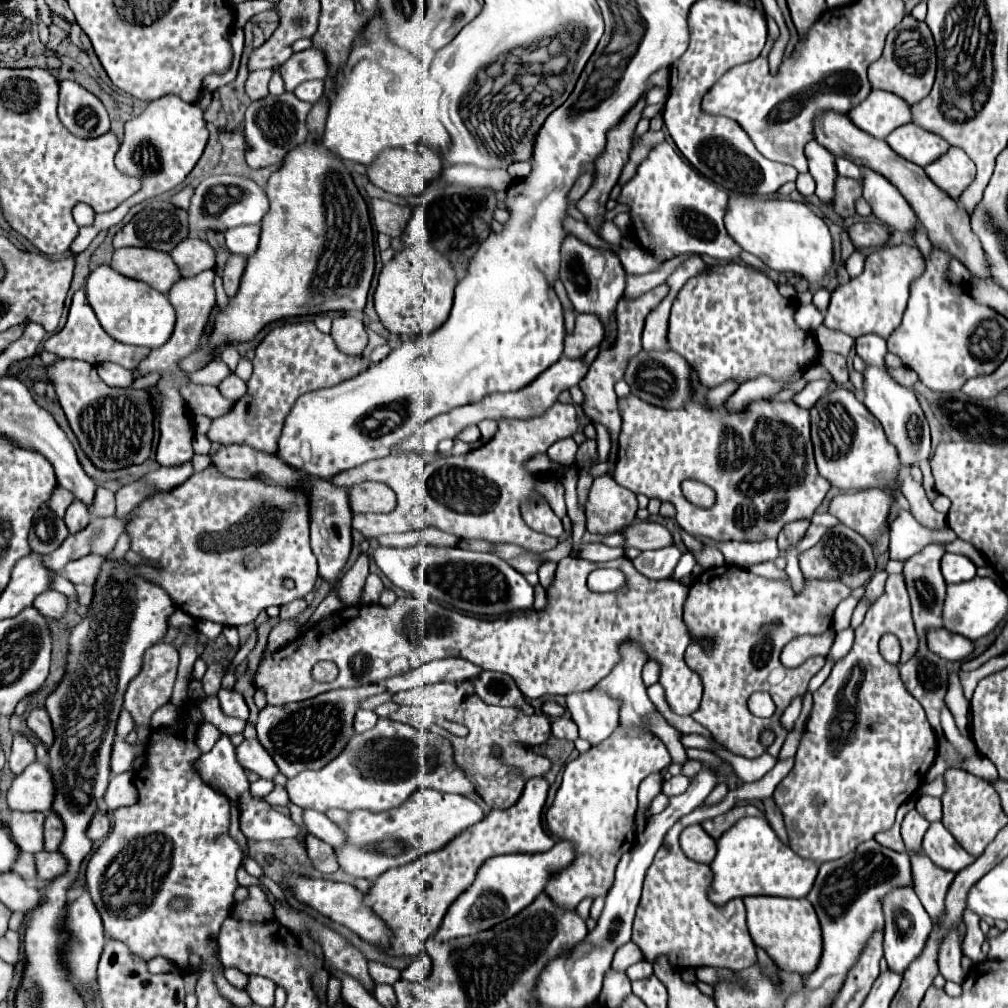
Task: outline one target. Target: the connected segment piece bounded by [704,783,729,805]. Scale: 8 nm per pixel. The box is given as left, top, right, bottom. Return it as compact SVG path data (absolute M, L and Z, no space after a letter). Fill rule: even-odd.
M719 783L716 785L716 787L713 789L713 791L709 794L707 799L705 800L705 805L714 805L719 803L725 795L727 795L729 789L726 785Z

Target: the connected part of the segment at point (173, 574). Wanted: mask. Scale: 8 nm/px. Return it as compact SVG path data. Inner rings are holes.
M207 467L201 473L191 475L183 485L179 485L177 489L169 491L169 493L157 493L153 497L149 497L147 501L143 501L135 511L133 511L133 519L127 525L127 533L131 537L131 549L135 553L139 553L145 559L151 561L159 561L163 569L153 569L147 565L137 565L137 571L155 581L157 585L163 585L163 589L171 595L171 599L175 601L175 605L179 609L183 609L187 615L195 617L195 619L209 619L221 625L231 625L231 627L239 627L239 625L247 625L253 623L257 619L257 615L261 611L265 611L269 605L285 605L293 599L301 599L305 597L317 581L317 559L309 547L309 499L303 491L299 489L289 489L289 487L275 487L275 485L267 485L265 481L259 479L251 479L251 481L239 481L239 479L229 479L225 475L221 475L217 469ZM291 579L295 583L295 589L285 589L283 581Z

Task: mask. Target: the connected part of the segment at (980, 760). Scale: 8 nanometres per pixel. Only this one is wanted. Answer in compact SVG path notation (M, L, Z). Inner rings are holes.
M973 755L973 757L965 759L961 767L963 767L963 771L967 771L967 773L979 777L979 779L985 779L989 783L993 783L993 781L999 779L995 765L987 757L983 757L983 755Z

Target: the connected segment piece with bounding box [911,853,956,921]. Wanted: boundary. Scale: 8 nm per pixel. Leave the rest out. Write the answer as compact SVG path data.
M911 853L911 869L913 869L911 877L915 877L913 891L917 893L929 917L933 921L939 921L945 909L946 893L956 873L943 871L941 867L933 865L927 855L919 853Z

